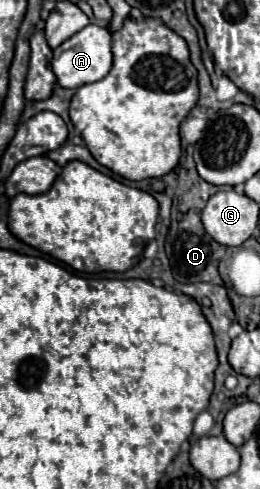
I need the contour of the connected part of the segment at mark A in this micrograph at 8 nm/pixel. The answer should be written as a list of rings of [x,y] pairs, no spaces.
[[[89,23],[87,27],[77,31],[73,37],[69,37],[65,43],[61,43],[53,51],[53,63],[51,63],[57,83],[67,89],[77,89],[81,85],[95,83],[95,81],[103,79],[111,71],[111,65],[113,65],[111,33],[97,23]]]

